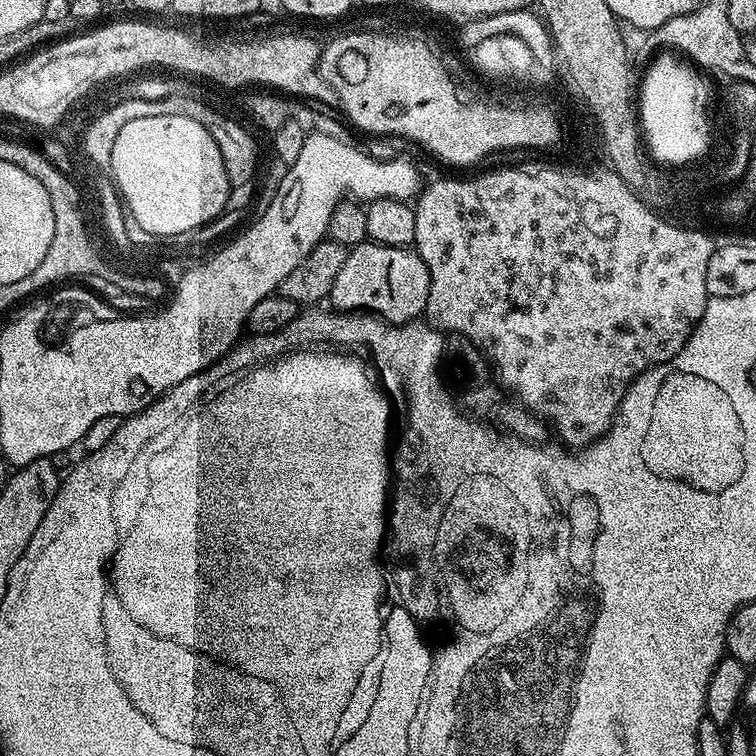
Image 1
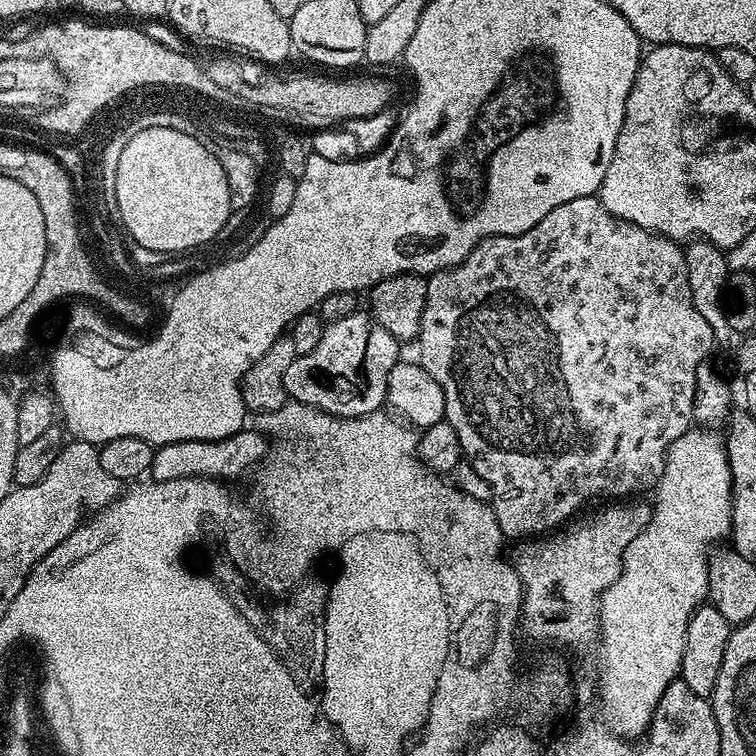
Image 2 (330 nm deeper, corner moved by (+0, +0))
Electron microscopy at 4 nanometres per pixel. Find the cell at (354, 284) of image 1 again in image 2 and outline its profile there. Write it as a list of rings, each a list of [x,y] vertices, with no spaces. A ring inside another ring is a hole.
[[[357,310],[346,318],[325,323],[322,338],[318,338],[318,346],[314,346],[310,354],[297,356],[286,370],[284,389],[288,392],[288,400],[342,418],[358,418],[371,412],[379,412],[388,399],[386,382],[390,378],[390,370],[394,370],[401,359],[400,348],[401,341],[396,340],[394,334],[390,334],[390,330],[386,330],[386,326],[379,324],[367,311]]]

